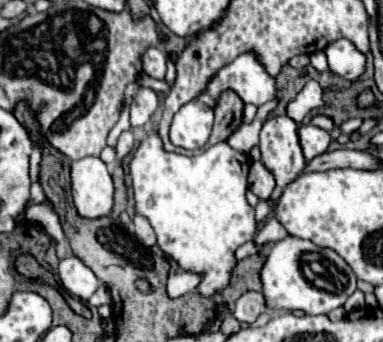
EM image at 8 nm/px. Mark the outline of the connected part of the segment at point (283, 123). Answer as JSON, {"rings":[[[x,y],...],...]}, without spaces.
{"rings":[[[271,115],[261,129],[261,155],[265,155],[265,163],[269,163],[269,171],[277,181],[269,201],[277,203],[281,189],[297,179],[305,165],[299,145],[299,125],[287,115]]]}

